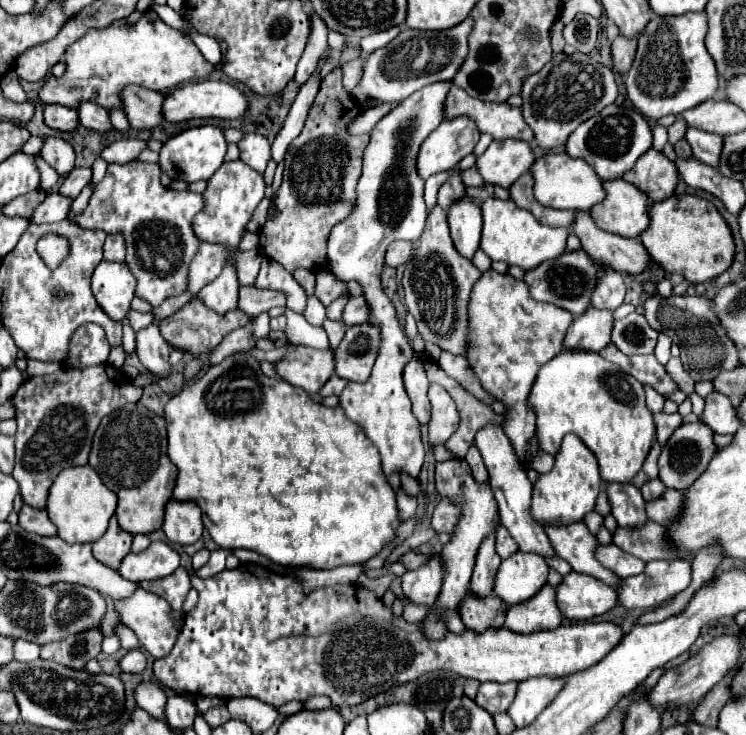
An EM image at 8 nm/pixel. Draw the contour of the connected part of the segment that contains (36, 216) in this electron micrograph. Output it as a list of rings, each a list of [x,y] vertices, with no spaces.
[[[52,191],[44,199],[44,203],[32,213],[30,221],[32,223],[54,223],[54,221],[62,221],[62,219],[68,217],[70,205],[72,205],[72,199],[60,197],[60,193],[54,193]]]

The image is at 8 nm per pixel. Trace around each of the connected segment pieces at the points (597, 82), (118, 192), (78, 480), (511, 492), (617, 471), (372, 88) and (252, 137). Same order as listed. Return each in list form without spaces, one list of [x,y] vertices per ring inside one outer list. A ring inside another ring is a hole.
[[[558,53],[540,73],[524,79],[520,89],[522,113],[534,131],[534,137],[544,151],[552,151],[566,143],[568,135],[592,115],[598,115],[618,95],[612,69],[604,67],[598,59],[584,53]]]
[[[132,161],[108,165],[104,179],[94,187],[90,203],[74,221],[86,229],[120,233],[126,241],[126,265],[136,277],[136,295],[152,307],[168,297],[182,295],[188,285],[188,265],[200,249],[200,239],[192,233],[192,219],[202,209],[202,195],[174,191],[160,183],[158,163]]]
[[[90,465],[68,467],[58,473],[52,489],[48,491],[48,517],[58,527],[58,535],[68,543],[94,543],[106,529],[116,511],[116,493],[110,491]]]
[[[486,425],[476,433],[476,445],[482,453],[482,459],[488,467],[490,485],[494,491],[494,497],[500,507],[500,523],[510,531],[514,541],[518,543],[518,549],[522,553],[536,553],[540,557],[556,557],[552,553],[552,545],[548,541],[548,535],[530,515],[530,497],[532,497],[532,483],[526,477],[526,469],[518,461],[516,453],[512,453],[512,441],[508,441],[508,435],[498,425]]]
[[[562,351],[560,355],[556,355],[550,363],[546,363],[538,371],[536,383],[530,393],[530,405],[536,411],[536,435],[540,449],[556,455],[564,435],[568,433],[578,435],[584,441],[584,445],[596,455],[604,483],[632,483],[634,475],[642,469],[656,437],[654,415],[646,407],[642,383],[638,383],[628,373],[620,373],[616,365],[608,363],[598,353]]]
[[[466,17],[456,29],[442,31],[418,31],[402,29],[396,39],[386,47],[376,49],[368,55],[364,65],[364,77],[353,89],[351,95],[358,104],[363,104],[369,97],[376,101],[388,101],[392,105],[400,103],[414,91],[422,89],[434,81],[452,81],[464,57],[468,55],[468,35],[472,33],[472,17]]]
[[[248,133],[244,137],[244,141],[238,143],[240,147],[240,159],[250,165],[252,169],[256,169],[258,173],[264,173],[268,161],[270,161],[270,143],[264,135],[256,135],[256,133]]]

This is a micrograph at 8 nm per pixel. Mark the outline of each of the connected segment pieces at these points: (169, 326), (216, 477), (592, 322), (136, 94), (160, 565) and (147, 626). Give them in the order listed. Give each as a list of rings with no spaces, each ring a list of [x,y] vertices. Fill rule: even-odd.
[[[194,299],[192,303],[188,303],[186,307],[182,307],[176,315],[172,315],[170,319],[164,319],[164,323],[160,325],[160,333],[164,335],[164,339],[172,345],[172,347],[180,347],[184,351],[190,351],[192,355],[204,355],[210,349],[216,349],[220,345],[220,341],[232,333],[234,329],[242,327],[246,323],[246,313],[240,311],[232,311],[226,315],[218,315],[210,309],[206,309],[198,299]]]
[[[236,353],[236,355],[226,357],[222,363],[210,367],[196,383],[186,385],[180,391],[180,395],[172,397],[164,411],[166,411],[164,419],[166,419],[166,427],[168,427],[168,457],[178,467],[174,499],[178,499],[178,501],[192,499],[200,505],[204,527],[208,530],[210,537],[216,541],[218,547],[250,549],[282,567],[334,569],[340,565],[364,563],[364,561],[376,557],[386,545],[390,545],[396,539],[396,529],[400,525],[400,509],[396,503],[396,491],[384,477],[384,471],[380,469],[378,451],[368,441],[368,437],[364,435],[360,425],[352,423],[340,407],[324,407],[320,403],[314,403],[310,399],[310,395],[304,393],[304,389],[292,387],[286,381],[276,381],[276,379],[266,377],[260,369],[260,363],[254,357],[250,357],[246,353]],[[204,425],[212,425],[212,431],[204,429]]]
[[[590,307],[582,317],[576,317],[564,337],[564,349],[600,351],[610,343],[612,313]]]
[[[126,87],[122,91],[124,113],[134,129],[154,129],[164,123],[164,113],[160,113],[160,105],[164,103],[164,95],[156,91],[148,91],[142,87]]]
[[[154,541],[142,553],[128,553],[118,569],[124,579],[144,581],[144,579],[160,579],[168,577],[180,567],[180,555],[166,543]]]
[[[138,589],[130,599],[116,601],[116,613],[118,613],[120,621],[136,633],[140,645],[154,659],[160,659],[170,653],[174,643],[176,643],[176,637],[184,625],[184,613],[182,611],[174,611],[168,605],[168,601],[164,601],[162,597],[156,597],[154,593],[148,593],[144,589]]]

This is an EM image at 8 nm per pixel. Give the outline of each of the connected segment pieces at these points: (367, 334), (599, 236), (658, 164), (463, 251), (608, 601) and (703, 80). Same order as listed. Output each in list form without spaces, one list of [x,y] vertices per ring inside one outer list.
[[[370,323],[352,325],[340,347],[334,351],[336,375],[348,381],[364,383],[370,377],[376,353],[380,347],[380,329]]]
[[[576,211],[576,219],[572,221],[570,231],[578,235],[590,257],[620,273],[642,273],[650,261],[640,239],[626,239],[602,231],[586,211]]]
[[[648,149],[648,153],[644,153],[644,157],[640,157],[640,161],[636,161],[622,179],[636,185],[648,199],[662,201],[674,193],[678,171],[662,153]]]
[[[472,199],[456,201],[448,209],[448,223],[456,251],[462,257],[472,259],[474,253],[480,249],[480,235],[482,235],[480,205]]]
[[[572,571],[556,589],[556,601],[566,619],[586,621],[616,605],[616,591],[600,579]]]
[[[688,13],[682,17],[652,17],[646,33],[638,41],[634,65],[626,75],[628,97],[644,117],[658,121],[664,115],[680,115],[682,111],[692,109],[716,95],[716,67],[704,47],[706,29],[708,23],[704,13]]]

